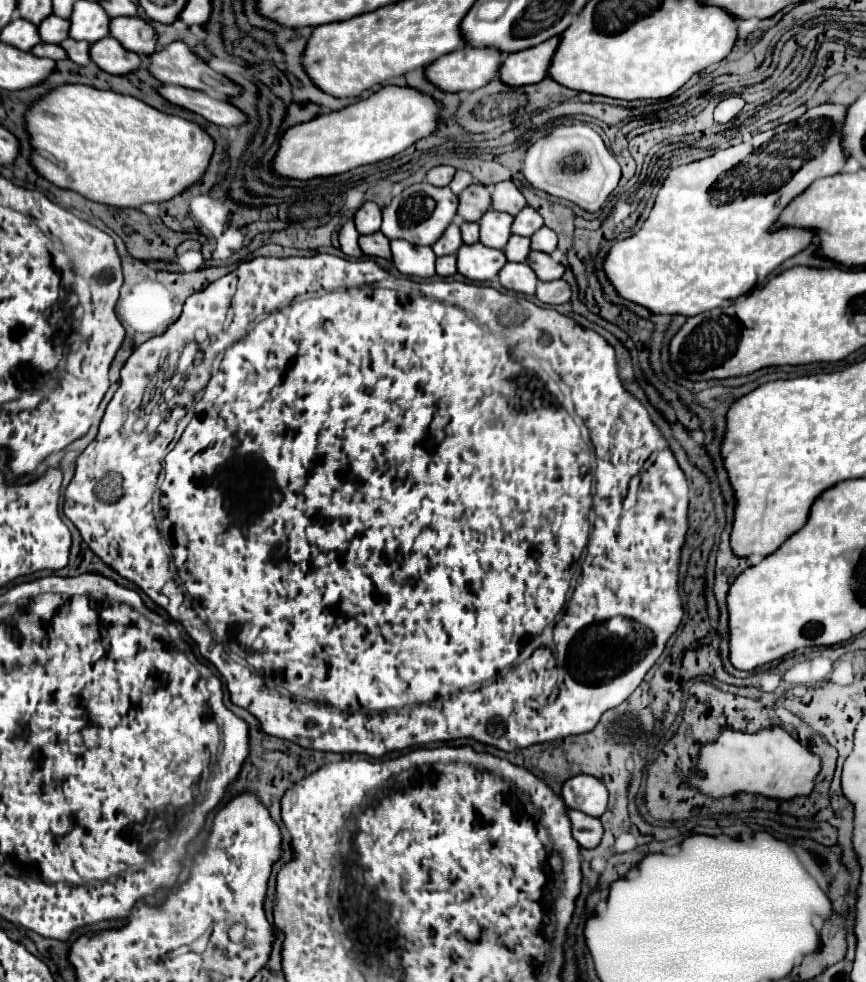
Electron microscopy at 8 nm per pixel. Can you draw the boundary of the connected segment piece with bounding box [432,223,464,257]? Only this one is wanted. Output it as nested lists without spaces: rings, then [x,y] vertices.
[[[452,223],[446,231],[444,231],[444,235],[434,243],[434,253],[438,255],[438,257],[444,257],[444,255],[450,255],[450,251],[458,251],[460,247],[462,247],[462,235],[460,235],[460,227],[456,225],[456,223]]]

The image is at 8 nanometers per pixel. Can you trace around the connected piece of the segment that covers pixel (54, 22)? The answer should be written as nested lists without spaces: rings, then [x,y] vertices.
[[[56,15],[46,17],[38,25],[38,33],[40,33],[42,41],[44,43],[54,43],[54,45],[60,45],[68,37],[68,29],[70,29],[70,21],[62,19],[62,17],[56,17]]]

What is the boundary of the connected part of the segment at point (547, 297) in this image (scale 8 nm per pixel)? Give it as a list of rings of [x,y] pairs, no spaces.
[[[564,279],[550,281],[550,283],[542,283],[542,281],[540,281],[540,283],[538,283],[538,289],[536,289],[536,297],[538,297],[542,303],[558,305],[558,303],[570,301],[572,289],[570,289],[570,285],[568,285]]]

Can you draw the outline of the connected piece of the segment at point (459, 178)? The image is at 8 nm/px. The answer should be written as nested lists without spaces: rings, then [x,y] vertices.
[[[456,171],[454,179],[452,179],[452,183],[450,183],[450,189],[452,189],[456,195],[460,195],[472,181],[474,181],[474,177],[472,177],[468,171]]]

